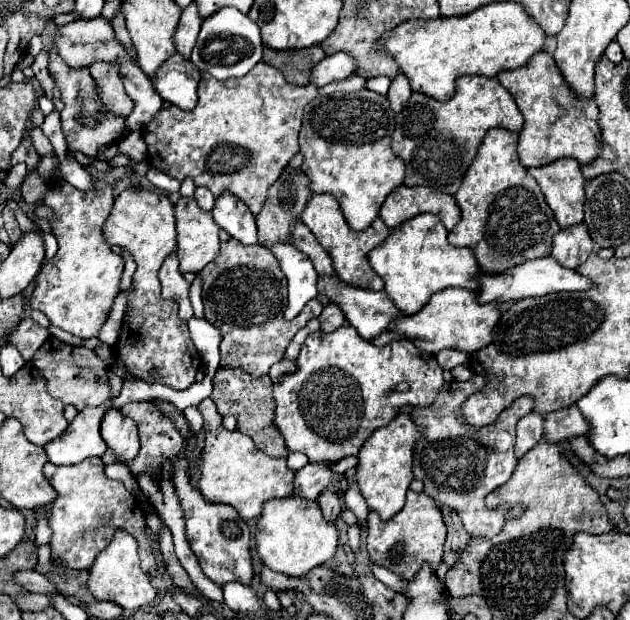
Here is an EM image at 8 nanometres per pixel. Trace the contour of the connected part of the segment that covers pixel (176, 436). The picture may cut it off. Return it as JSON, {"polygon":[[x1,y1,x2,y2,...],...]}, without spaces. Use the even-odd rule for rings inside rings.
{"polygon":[[141,401,141,403,127,403,121,407,121,413,131,417,137,427,139,427,139,437,141,437,141,451,139,455,129,461,129,471,133,473,133,477,137,479,139,487,143,493,149,495,151,505,155,507,157,515,161,517,161,521,171,529,173,539,175,539,175,553,177,559,181,561,183,569,187,571,189,579,193,581,193,585,199,589,199,593,211,601,223,603,223,589,215,583,209,581,209,577,201,571,199,561,195,557,195,553,191,553,191,547,185,539,185,527,183,527,183,511,179,507,177,495,175,495,175,485,173,485,173,463,177,463,177,455,183,449,183,437,179,433,179,429,175,429,175,421,171,421,171,417,167,417,165,413,161,413,151,401]]}

